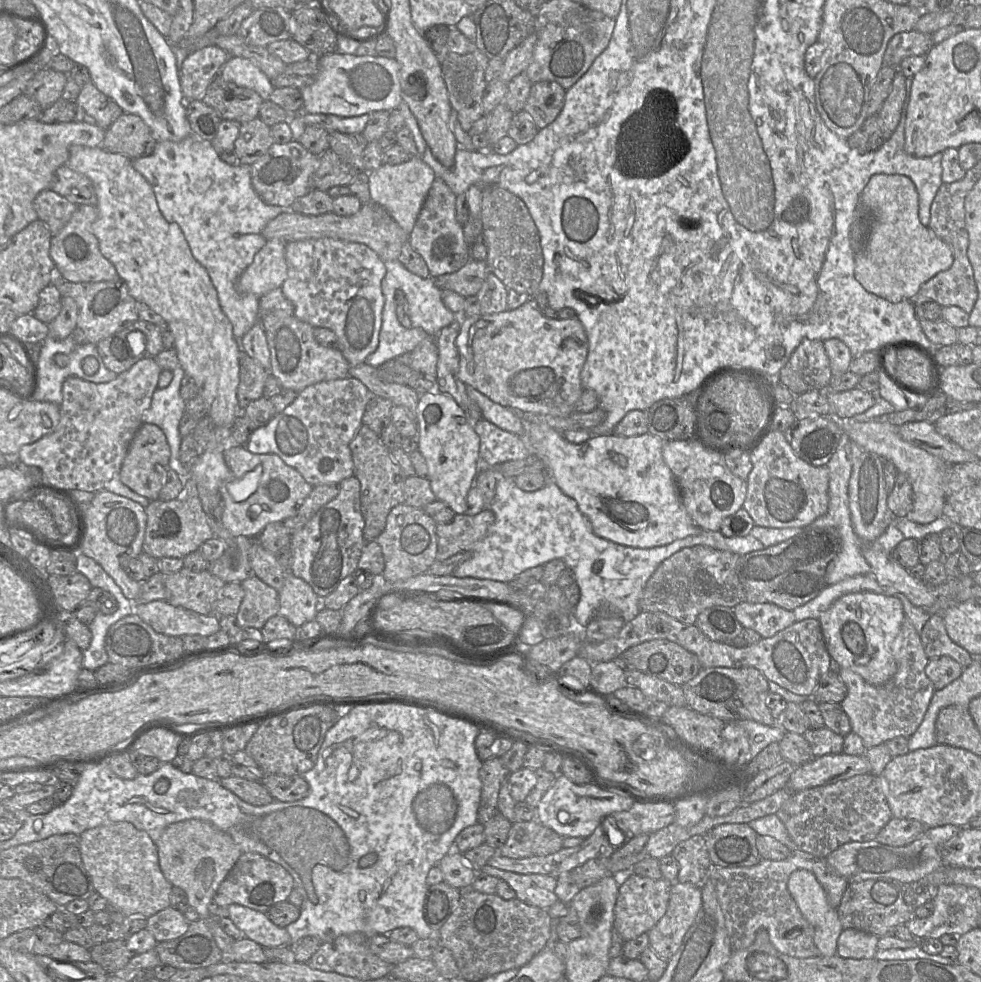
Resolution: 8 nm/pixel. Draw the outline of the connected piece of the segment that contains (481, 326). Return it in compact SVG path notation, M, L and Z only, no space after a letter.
M529 300L514 310L460 318L456 347L459 352L459 379L493 402L518 413L565 417L575 411L584 390L581 371L589 352L588 337L578 318L546 318Z

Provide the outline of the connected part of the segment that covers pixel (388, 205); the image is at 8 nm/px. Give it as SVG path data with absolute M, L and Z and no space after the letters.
M413 156L402 164L382 164L378 169L369 172L368 177L371 201L384 207L400 227L410 235L436 178L433 169L423 161L422 157Z

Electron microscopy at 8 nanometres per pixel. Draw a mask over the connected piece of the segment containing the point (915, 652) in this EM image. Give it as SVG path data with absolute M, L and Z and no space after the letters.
M906 617L895 638L891 651L897 664L895 675L883 685L867 683L859 674L839 668L838 675L847 686L847 695L840 703L850 720L851 729L859 735L866 749L895 737L909 738L921 724L935 688L925 672L929 658L921 635Z

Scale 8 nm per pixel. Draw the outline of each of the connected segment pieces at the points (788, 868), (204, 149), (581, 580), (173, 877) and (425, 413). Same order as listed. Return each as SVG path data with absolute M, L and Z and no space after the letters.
M793 849L784 860L761 860L751 867L711 865L707 877L714 882L732 952L749 947L757 932L765 929L774 948L782 954L795 958L821 956L814 943L813 926L804 918L788 891L789 876L799 869L808 870L815 875L826 893L829 905L837 909L849 884L848 880L833 873L826 859L802 850Z
M193 133L177 142L159 141L151 155L132 159L132 165L152 186L165 219L180 226L194 258L206 268L210 276L220 307L232 324L235 338L241 339L259 321L260 298L254 294L239 293L236 282L251 265L256 253L266 244L262 230L272 219L288 212L289 208L266 204L253 188L251 166L232 166L225 163L211 142Z
M500 476L496 493L489 508L495 515L495 522L490 531L473 547L472 556L453 572L456 577L474 577L509 583L518 574L528 568L545 565L553 559L562 559L566 567L575 573L575 581L580 588L580 600L573 608L575 626L584 630L589 621L601 611L601 616L618 615L626 622L640 612L639 601L643 589L657 567L679 550L696 545L708 546L717 550L729 551L739 556L764 549L765 546L752 534L744 537L726 537L720 531L703 530L699 535L688 536L670 544L653 548L636 548L617 544L597 536L589 519L580 511L577 502L566 495L558 485L547 482L536 491L520 489L514 478Z
M189 819L176 822L168 826L160 839L156 842L159 864L164 877L176 887L180 887L187 894L188 904L196 910L201 919L209 920L209 928L217 946L225 956L230 955L235 940L227 935L216 919L210 917L209 906L223 880L238 861L242 854L240 846L226 832L220 830L208 821Z
M426 392L420 394L416 410L418 426L418 450L429 464L428 480L436 499L446 503L455 514L466 513L467 494L475 484L480 470L480 438L474 429L474 424L467 417L466 412L449 395L441 392Z

